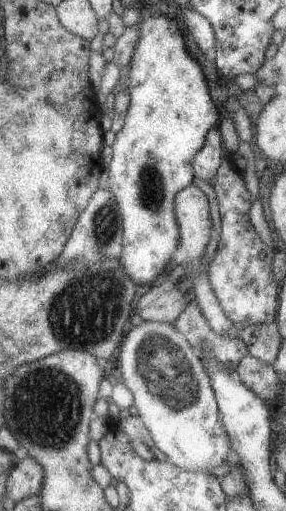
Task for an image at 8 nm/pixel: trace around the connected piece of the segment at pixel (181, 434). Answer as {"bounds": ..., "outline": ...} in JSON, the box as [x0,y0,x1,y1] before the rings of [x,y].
{"bounds":[119,321,239,473],"outline":[[[144,321],[126,330],[121,349],[119,366],[120,380],[133,393],[135,407],[145,427],[151,432],[155,445],[167,455],[168,459],[181,469],[211,473],[211,469],[222,463],[239,464],[238,455],[231,449],[229,437],[224,430],[219,405],[217,403],[209,373],[195,349],[173,323]]]}

